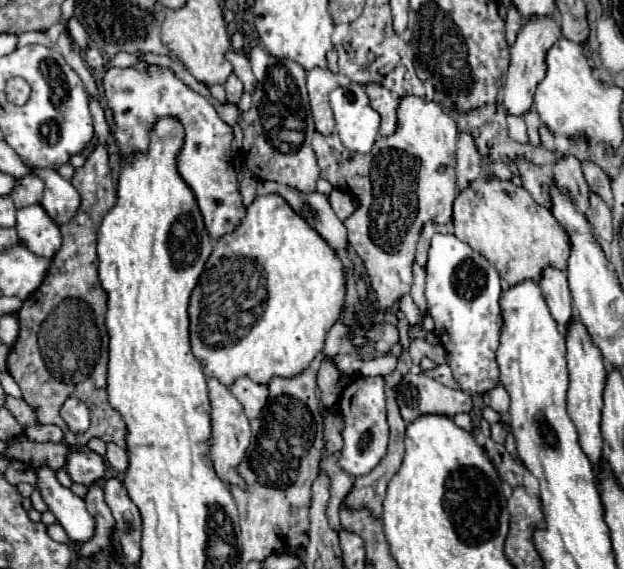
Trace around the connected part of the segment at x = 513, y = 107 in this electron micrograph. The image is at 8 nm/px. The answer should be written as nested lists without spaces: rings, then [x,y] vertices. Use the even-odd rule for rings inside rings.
[[[527,17],[527,19],[523,19],[517,41],[509,49],[511,63],[507,69],[507,77],[505,77],[505,85],[503,85],[503,99],[501,99],[507,113],[523,115],[525,111],[529,111],[529,107],[533,103],[535,87],[545,75],[545,53],[559,39],[559,35],[561,35],[561,29],[559,29],[559,23],[555,17]]]

